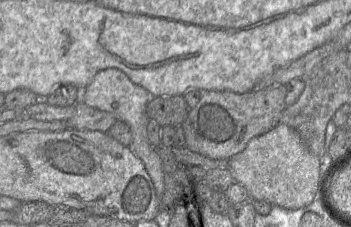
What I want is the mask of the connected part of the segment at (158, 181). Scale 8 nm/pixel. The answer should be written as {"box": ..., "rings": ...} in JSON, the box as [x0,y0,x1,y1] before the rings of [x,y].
{"box":[82,68,164,196],"rings":[[[108,68],[99,71],[86,86],[82,103],[86,106],[113,114],[118,121],[129,125],[132,140],[130,150],[139,157],[152,180],[156,194],[162,196],[164,191],[164,171],[158,149],[153,147],[147,137],[147,126],[150,121],[146,113],[147,104],[154,96],[146,89],[133,83],[129,77],[119,69]]]}

